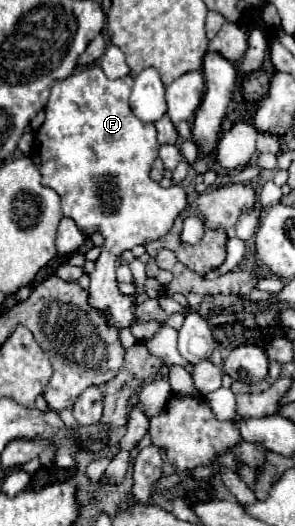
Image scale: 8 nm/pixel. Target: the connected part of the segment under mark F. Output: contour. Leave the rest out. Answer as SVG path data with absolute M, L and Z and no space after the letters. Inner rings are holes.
M86 65L86 69L78 69L78 71L80 73L74 73L62 81L54 81L50 99L46 103L46 119L42 127L36 131L30 155L42 173L42 183L46 187L52 187L60 195L62 213L74 219L74 223L82 233L86 235L100 233L104 237L102 255L96 261L96 269L90 273L90 287L88 287L90 307L100 311L106 323L116 329L128 329L134 323L146 323L146 321L166 323L168 317L174 313L188 315L194 311L194 307L180 305L166 295L162 295L160 299L138 301L136 295L124 295L118 291L116 261L120 253L136 245L146 245L154 239L164 237L172 229L174 219L186 209L186 191L180 185L176 185L174 189L162 189L158 183L150 179L150 167L152 161L158 157L160 145L156 141L154 123L140 121L128 105L128 97L132 91L132 77L126 75L112 81L102 73L100 65ZM106 179L114 181L116 191L100 193L100 187L104 185Z

